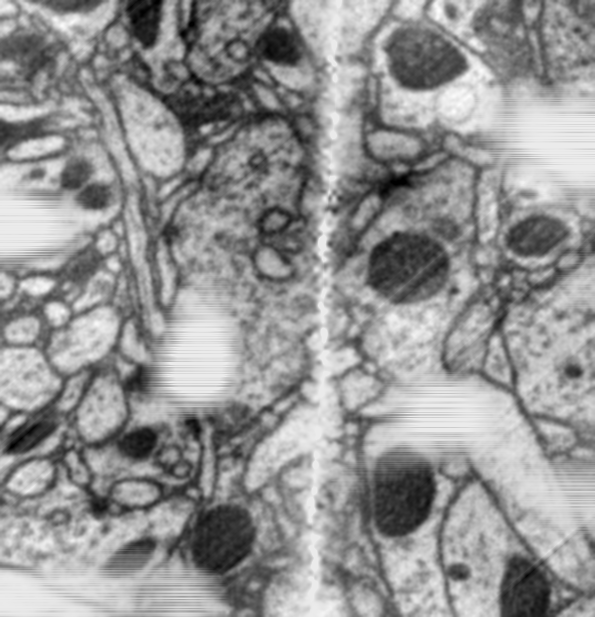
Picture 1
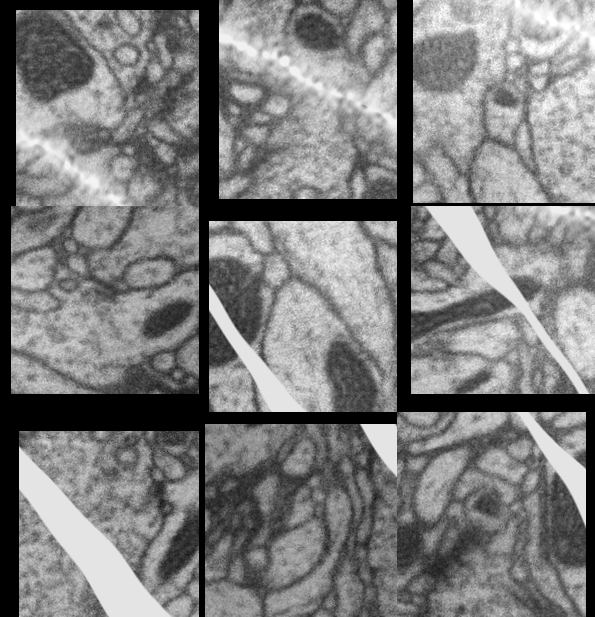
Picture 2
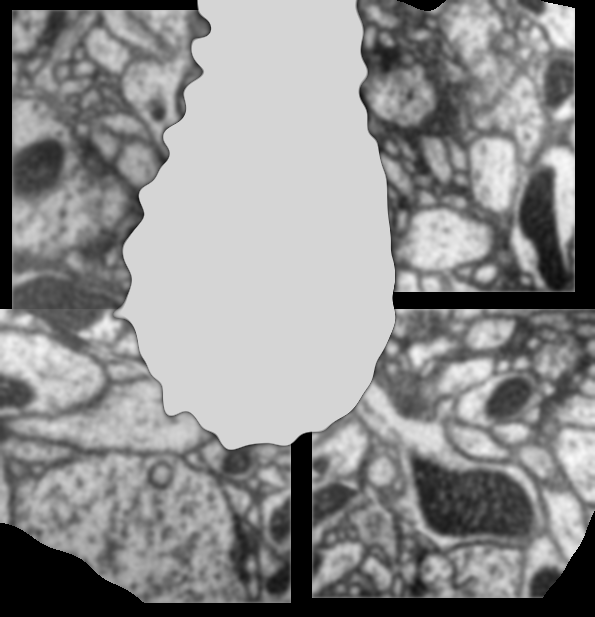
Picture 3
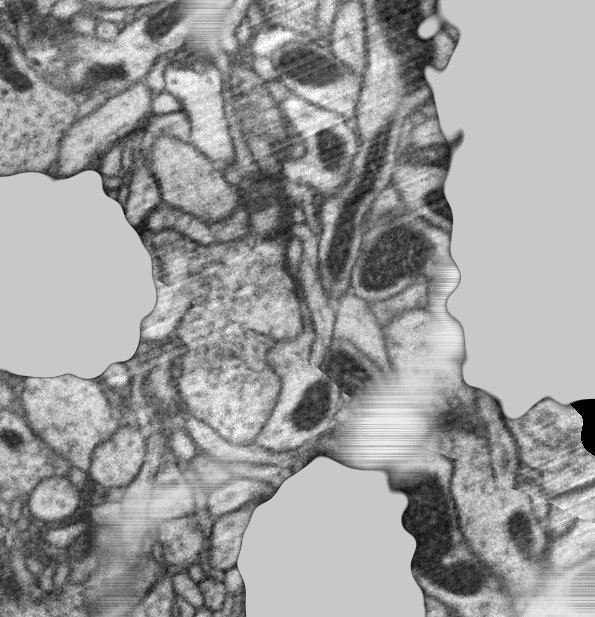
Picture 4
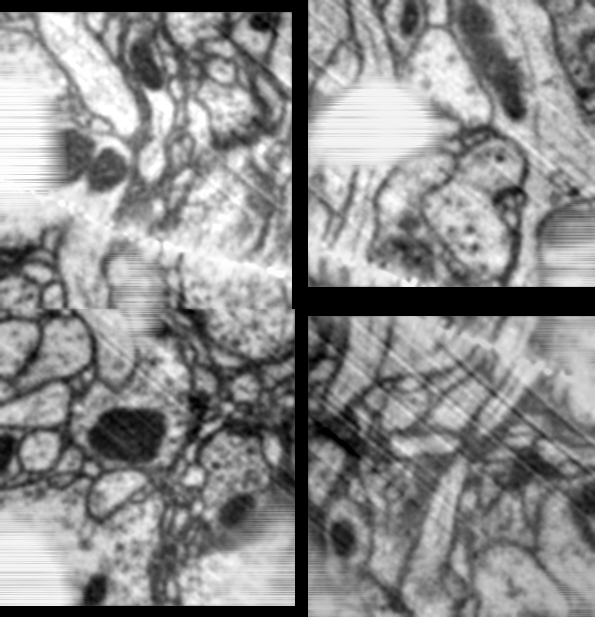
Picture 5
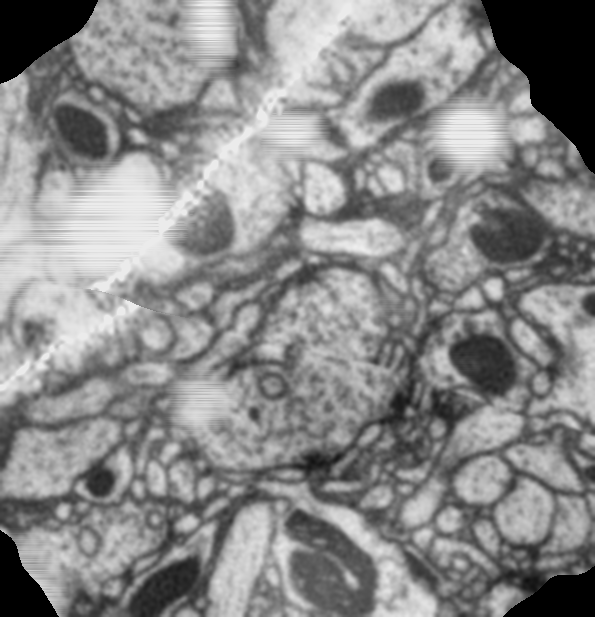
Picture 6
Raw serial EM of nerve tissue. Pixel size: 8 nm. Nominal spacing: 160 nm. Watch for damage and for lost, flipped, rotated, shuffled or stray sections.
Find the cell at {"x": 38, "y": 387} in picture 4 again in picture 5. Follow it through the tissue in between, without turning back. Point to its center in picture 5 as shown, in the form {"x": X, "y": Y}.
{"x": 5, "y": 347}

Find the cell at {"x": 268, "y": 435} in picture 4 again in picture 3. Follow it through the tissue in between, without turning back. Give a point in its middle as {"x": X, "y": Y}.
{"x": 447, "y": 498}

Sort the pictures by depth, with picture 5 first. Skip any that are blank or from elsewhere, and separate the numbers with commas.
5, 6, 1, 2, 3, 4

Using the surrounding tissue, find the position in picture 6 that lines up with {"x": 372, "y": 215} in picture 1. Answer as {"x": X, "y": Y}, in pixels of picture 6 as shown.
{"x": 172, "y": 280}

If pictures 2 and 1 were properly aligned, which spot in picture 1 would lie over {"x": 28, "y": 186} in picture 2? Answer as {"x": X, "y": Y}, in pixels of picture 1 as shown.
{"x": 379, "y": 181}

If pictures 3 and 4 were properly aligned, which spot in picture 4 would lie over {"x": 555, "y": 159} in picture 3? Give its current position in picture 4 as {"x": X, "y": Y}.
{"x": 43, "y": 89}

